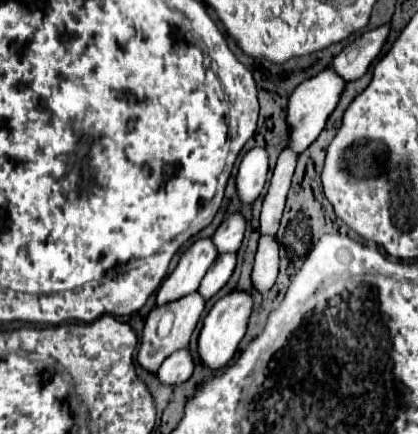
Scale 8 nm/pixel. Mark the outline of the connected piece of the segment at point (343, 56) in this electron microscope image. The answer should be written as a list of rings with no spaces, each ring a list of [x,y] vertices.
[[[389,25],[377,27],[373,31],[363,33],[361,37],[357,37],[353,43],[349,43],[333,61],[331,61],[331,69],[345,81],[357,81],[361,79],[369,65],[375,61],[375,57],[381,53],[381,45],[385,43],[389,35]]]

